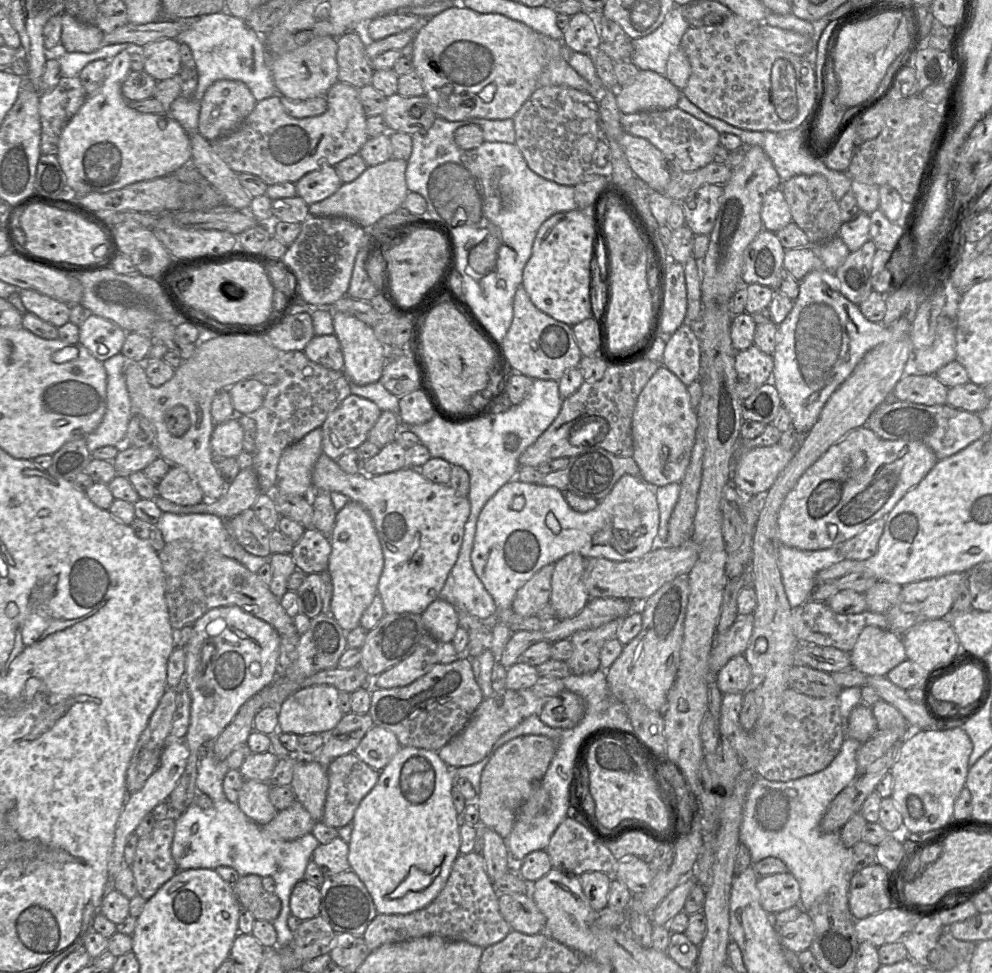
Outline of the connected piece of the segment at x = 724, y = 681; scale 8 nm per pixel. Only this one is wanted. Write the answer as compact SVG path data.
M745 657L731 658L717 673L716 682L722 694L745 693L751 682L751 668Z

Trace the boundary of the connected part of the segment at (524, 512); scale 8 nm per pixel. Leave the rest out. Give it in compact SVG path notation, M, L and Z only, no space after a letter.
M624 474L598 505L587 512L577 512L566 502L563 493L553 486L525 483L517 478L502 485L488 499L479 513L471 551L471 563L477 577L491 595L497 608L496 614L511 607L517 590L538 570L554 564L569 553L578 553L584 558L605 558L613 561L628 561L640 558L655 546L659 528L659 508L655 490L657 486L645 483L641 477Z

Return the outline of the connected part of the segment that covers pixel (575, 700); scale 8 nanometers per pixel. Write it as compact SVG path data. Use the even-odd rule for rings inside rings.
M566 689L545 700L539 711L539 719L551 728L571 729L583 718L583 699Z

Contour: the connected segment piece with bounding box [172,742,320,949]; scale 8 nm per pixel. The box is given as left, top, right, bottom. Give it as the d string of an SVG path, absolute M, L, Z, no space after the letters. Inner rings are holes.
M213 742L203 743L202 746L208 748L208 755L198 762L196 778L196 796L188 809L175 816L175 834L172 843L172 856L179 870L188 869L213 869L218 867L231 867L235 869L240 877L247 875L258 875L262 877L272 877L275 881L274 894L281 900L281 911L278 917L272 922L277 933L276 948L283 948L288 945L294 933L288 927L287 919L291 915L290 896L296 883L304 879L304 874L309 861L312 859L314 850L320 844L312 833L293 840L284 841L272 838L260 825L246 816L237 804L227 800L223 791L223 781L225 775L230 770L225 761L216 758L213 752ZM201 793L208 795L213 801L213 807L202 810L197 805L197 796Z

